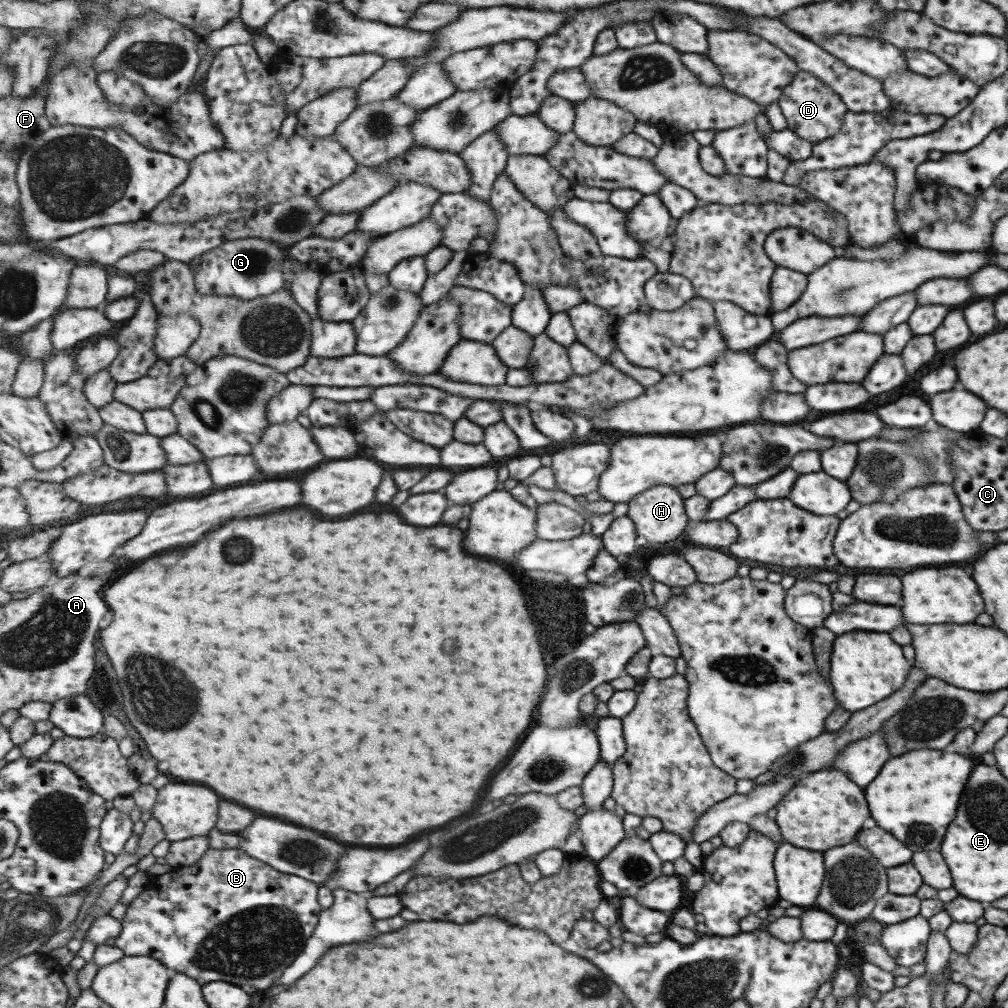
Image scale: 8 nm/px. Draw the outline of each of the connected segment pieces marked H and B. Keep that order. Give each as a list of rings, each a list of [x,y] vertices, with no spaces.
[[[659,485],[646,490],[645,493],[628,502],[628,515],[635,521],[637,535],[653,543],[665,543],[681,536],[689,524],[690,518],[685,510],[685,498],[679,494],[676,487]]]
[[[210,848],[199,862],[191,866],[185,866],[185,868],[179,868],[179,870],[175,867],[168,877],[160,877],[160,879],[161,892],[159,892],[159,898],[155,898],[157,880],[159,879],[152,878],[148,881],[148,885],[146,885],[144,890],[128,905],[125,918],[122,920],[123,930],[121,934],[115,938],[114,946],[125,951],[126,956],[136,955],[155,958],[172,971],[187,974],[190,978],[200,982],[202,986],[218,981],[229,982],[244,989],[251,989],[255,986],[255,988],[259,988],[259,990],[265,990],[265,988],[273,986],[275,978],[279,978],[279,976],[287,970],[287,966],[291,966],[291,964],[295,962],[295,958],[305,950],[305,944],[307,944],[307,940],[313,936],[315,928],[317,928],[320,921],[320,914],[324,909],[319,899],[321,885],[317,882],[310,881],[296,874],[287,874],[284,871],[277,870],[270,864],[258,858],[253,858],[253,856],[247,854],[245,851],[241,850],[241,848],[223,850]]]

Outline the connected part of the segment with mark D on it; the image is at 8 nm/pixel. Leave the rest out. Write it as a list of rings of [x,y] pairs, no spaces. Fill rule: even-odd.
[[[801,70],[794,75],[787,86],[784,86],[776,103],[785,117],[786,129],[813,144],[825,140],[839,131],[843,124],[844,114],[848,111],[832,87],[815,78],[810,72]]]

